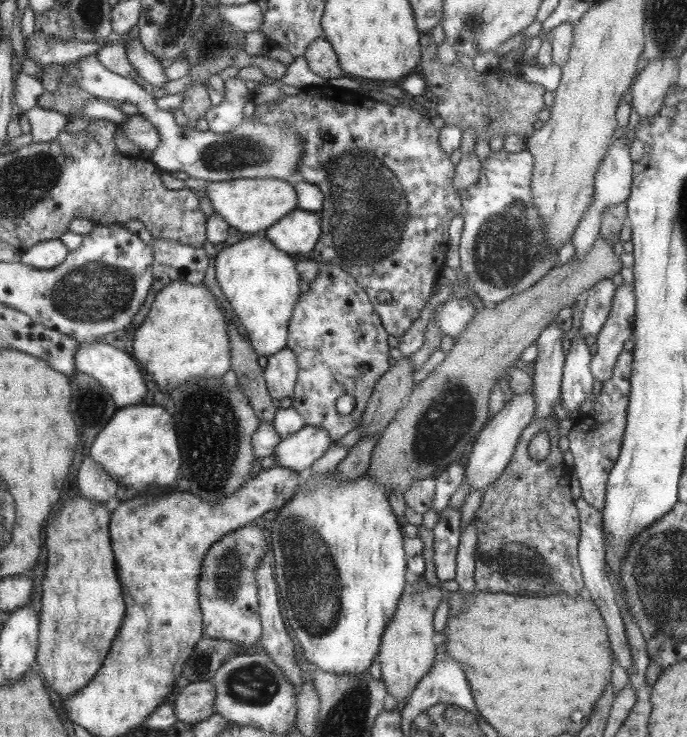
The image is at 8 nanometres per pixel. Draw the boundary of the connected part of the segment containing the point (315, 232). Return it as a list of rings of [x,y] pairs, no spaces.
[[[295,208],[264,233],[281,251],[305,259],[319,238],[319,221],[315,213]]]

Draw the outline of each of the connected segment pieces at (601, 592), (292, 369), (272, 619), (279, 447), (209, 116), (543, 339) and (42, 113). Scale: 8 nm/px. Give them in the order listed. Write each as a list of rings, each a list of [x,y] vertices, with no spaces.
[[[580,497],[577,499],[577,510],[580,521],[580,538],[576,550],[579,554],[580,573],[583,575],[585,594],[593,598],[597,606],[601,606],[601,614],[605,614],[605,622],[609,622],[609,638],[613,640],[611,648],[621,668],[630,676],[632,657],[627,635],[625,634],[623,616],[620,615],[620,607],[616,603],[616,591],[613,590],[612,582],[608,579],[604,562],[604,538],[602,533],[601,513],[590,507]]]
[[[284,348],[279,353],[267,357],[267,366],[262,373],[267,393],[271,399],[279,402],[282,398],[292,396],[297,364],[289,348]]]
[[[266,558],[265,561],[260,562],[260,568],[256,570],[256,582],[257,582],[257,594],[259,594],[259,616],[260,625],[262,626],[262,633],[258,638],[257,648],[264,651],[265,654],[271,659],[284,674],[286,679],[290,680],[290,683],[299,688],[299,668],[295,668],[293,664],[293,644],[285,632],[285,624],[283,624],[283,618],[281,618],[279,601],[276,587],[275,574],[272,571],[273,565],[270,563],[271,558]]]
[[[305,425],[295,434],[281,438],[276,444],[274,466],[293,470],[295,474],[306,479],[311,474],[312,466],[333,444],[326,430]]]
[[[236,76],[223,79],[223,100],[211,105],[203,116],[201,125],[215,134],[229,134],[244,120],[241,112],[243,104],[247,104],[250,91],[245,88],[245,81]]]
[[[555,318],[541,330],[535,346],[537,357],[530,365],[532,377],[533,402],[536,402],[534,419],[542,419],[553,410],[553,402],[557,402],[564,364],[561,336],[565,333],[557,326]]]
[[[38,105],[28,111],[27,116],[32,122],[32,136],[35,143],[52,142],[68,121],[53,109],[45,109]]]

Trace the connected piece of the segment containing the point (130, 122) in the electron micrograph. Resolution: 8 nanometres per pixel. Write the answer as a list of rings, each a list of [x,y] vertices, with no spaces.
[[[139,114],[129,115],[125,121],[117,125],[117,131],[121,133],[121,137],[135,144],[141,152],[144,150],[152,152],[159,142],[155,127]]]

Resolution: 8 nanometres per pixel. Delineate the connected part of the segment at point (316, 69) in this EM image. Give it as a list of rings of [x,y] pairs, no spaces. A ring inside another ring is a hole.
[[[318,38],[311,42],[302,57],[306,60],[309,70],[322,79],[345,76],[332,46],[324,38]]]

